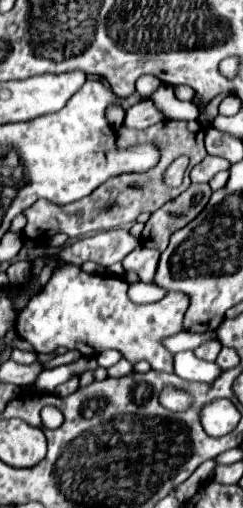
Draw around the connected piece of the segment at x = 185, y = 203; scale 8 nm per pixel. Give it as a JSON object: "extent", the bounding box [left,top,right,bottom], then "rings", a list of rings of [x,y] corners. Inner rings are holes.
{"extent":[142,184,212,250],"rings":[[[192,184],[178,198],[156,210],[142,230],[142,246],[166,250],[170,236],[192,222],[208,204],[212,188],[208,184]]]}

